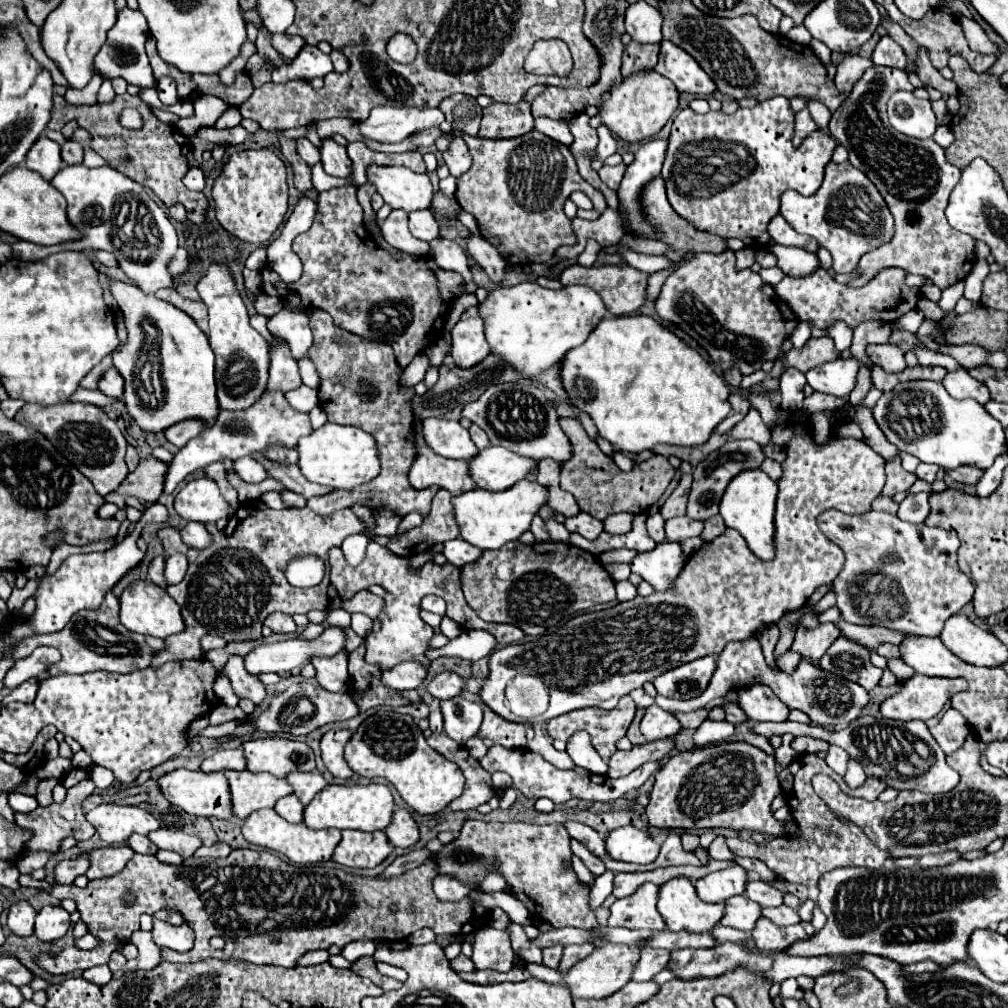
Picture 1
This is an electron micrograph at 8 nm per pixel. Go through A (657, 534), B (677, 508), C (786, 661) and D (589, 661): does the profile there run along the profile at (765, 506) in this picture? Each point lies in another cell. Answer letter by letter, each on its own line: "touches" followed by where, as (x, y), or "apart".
A: apart
B: apart
C: apart
D: touches (773, 534)

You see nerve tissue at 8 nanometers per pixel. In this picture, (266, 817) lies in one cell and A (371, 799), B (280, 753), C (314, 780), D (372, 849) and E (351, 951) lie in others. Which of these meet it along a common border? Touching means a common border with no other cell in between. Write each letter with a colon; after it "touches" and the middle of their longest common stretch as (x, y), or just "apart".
A: touches (320, 829)
B: apart
C: apart
D: touches (337, 845)
E: apart

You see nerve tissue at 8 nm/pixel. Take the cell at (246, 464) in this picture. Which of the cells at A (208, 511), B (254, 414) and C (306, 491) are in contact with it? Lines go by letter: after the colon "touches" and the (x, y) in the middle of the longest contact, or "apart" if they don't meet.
A: apart
B: touches (243, 456)
C: touches (262, 465)

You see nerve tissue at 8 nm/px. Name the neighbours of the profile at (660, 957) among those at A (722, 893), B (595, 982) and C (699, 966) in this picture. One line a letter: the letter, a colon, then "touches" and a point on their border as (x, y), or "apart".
A: apart
B: touches (635, 965)
C: touches (669, 959)

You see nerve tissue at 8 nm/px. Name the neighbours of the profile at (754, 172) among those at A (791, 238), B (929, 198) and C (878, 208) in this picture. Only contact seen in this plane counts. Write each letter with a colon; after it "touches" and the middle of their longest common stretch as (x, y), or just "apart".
A: touches (767, 227)
B: touches (832, 136)
C: touches (802, 194)

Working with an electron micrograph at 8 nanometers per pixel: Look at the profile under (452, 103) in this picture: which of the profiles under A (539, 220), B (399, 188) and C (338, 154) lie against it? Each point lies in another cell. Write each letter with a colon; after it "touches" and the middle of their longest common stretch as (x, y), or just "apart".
A: touches (470, 135)
B: apart
C: apart

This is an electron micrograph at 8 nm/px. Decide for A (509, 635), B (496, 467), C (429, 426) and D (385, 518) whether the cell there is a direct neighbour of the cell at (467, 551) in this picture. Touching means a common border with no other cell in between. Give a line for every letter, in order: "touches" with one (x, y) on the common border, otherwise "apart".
A: touches (453, 565)
B: apart
C: apart
D: apart

